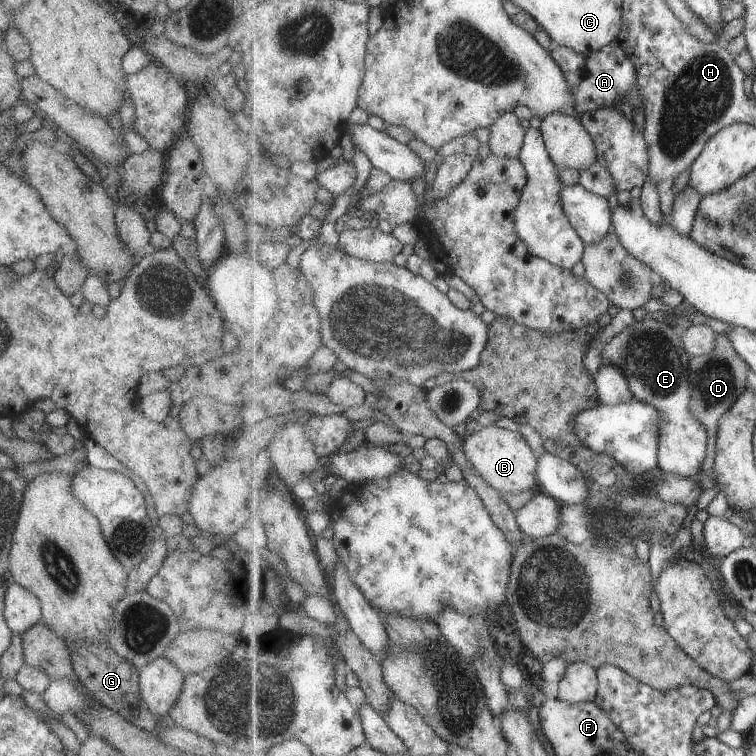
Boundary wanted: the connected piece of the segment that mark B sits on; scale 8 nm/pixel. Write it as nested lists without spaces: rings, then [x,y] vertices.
[[[495,425],[479,427],[473,434],[466,436],[464,447],[465,454],[477,473],[507,497],[540,486],[537,473],[538,459],[519,432]]]

